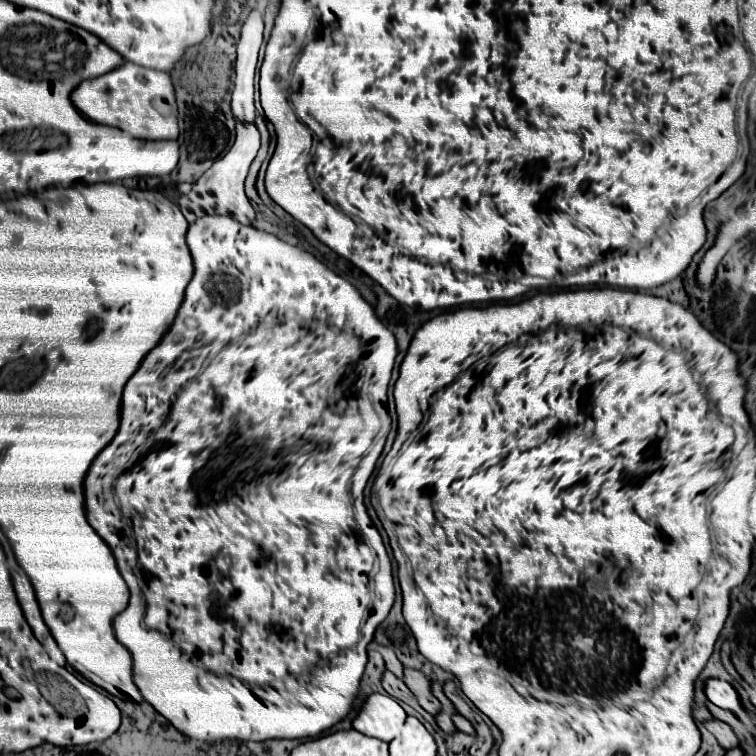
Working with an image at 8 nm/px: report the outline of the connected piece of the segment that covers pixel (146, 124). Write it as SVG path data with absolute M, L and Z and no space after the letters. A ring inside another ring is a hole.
M124 62L120 68L78 84L72 92L72 104L86 118L98 124L114 126L140 140L176 140L176 98L170 76L166 72L150 70L134 62Z

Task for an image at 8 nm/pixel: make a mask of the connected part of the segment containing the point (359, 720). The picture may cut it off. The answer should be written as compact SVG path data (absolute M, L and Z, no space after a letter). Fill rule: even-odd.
M370 694L352 726L366 736L390 742L400 734L404 720L406 712L392 696Z

